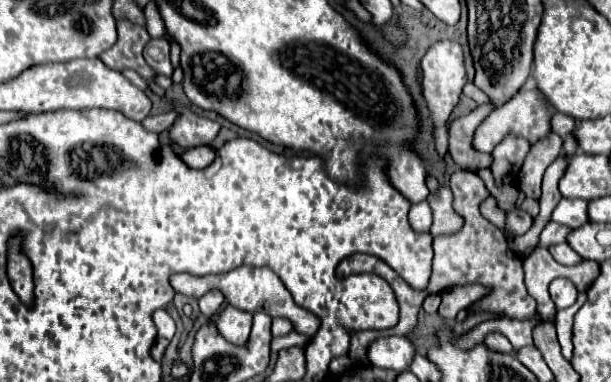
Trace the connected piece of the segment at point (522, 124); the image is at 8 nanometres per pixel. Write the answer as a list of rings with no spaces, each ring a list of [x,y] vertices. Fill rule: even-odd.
[[[523,88],[519,90],[509,102],[505,102],[503,106],[495,108],[475,130],[473,134],[473,148],[485,154],[491,154],[493,148],[503,140],[505,134],[517,134],[527,138],[531,144],[535,144],[537,140],[541,140],[543,136],[547,136],[551,132],[551,110],[549,104],[543,102],[543,94],[537,88]]]

